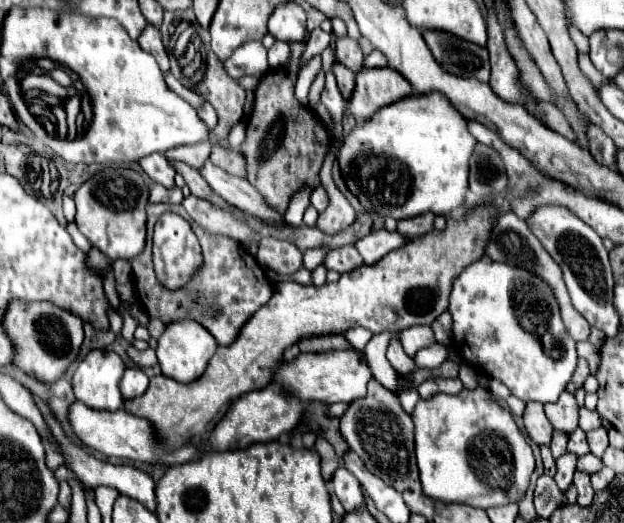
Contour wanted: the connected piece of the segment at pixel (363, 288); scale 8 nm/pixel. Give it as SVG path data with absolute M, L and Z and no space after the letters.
M473 205L467 207L467 211L459 217L449 217L445 231L429 231L423 237L415 237L403 247L387 253L379 263L375 265L361 265L359 269L341 275L337 283L325 283L323 287L313 285L299 285L299 283L279 283L275 287L275 293L267 305L263 305L241 329L237 335L237 341L227 347L219 347L215 355L211 357L205 373L195 379L193 383L177 383L169 381L165 375L157 375L151 379L149 389L145 395L137 397L135 401L125 401L125 411L147 417L153 427L157 429L157 435L167 445L181 445L187 439L203 439L207 437L219 419L227 413L229 405L239 399L241 395L249 391L257 391L267 387L273 375L273 369L281 365L283 351L291 345L297 345L303 337L317 337L317 335L329 335L329 333L345 333L351 327L365 327L371 333L383 333L383 331L403 331L413 325L431 325L449 303L449 293L453 279L473 261L481 259L485 255L485 237L489 237L489 229L493 229L493 221L497 219L497 213L493 213L497 205Z

